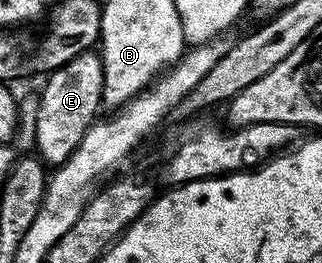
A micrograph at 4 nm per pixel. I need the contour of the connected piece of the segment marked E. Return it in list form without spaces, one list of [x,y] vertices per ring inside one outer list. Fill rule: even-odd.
[[[95,50],[83,51],[78,57],[66,61],[57,71],[51,72],[47,76],[44,88],[40,91],[40,104],[36,107],[36,147],[39,158],[43,159],[45,164],[59,165],[65,163],[78,149],[82,137],[86,137],[86,129],[95,123],[102,111],[102,89],[104,88],[104,70],[99,54]]]

